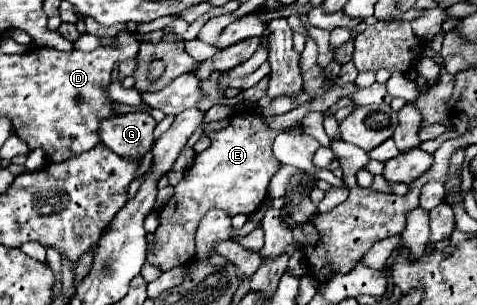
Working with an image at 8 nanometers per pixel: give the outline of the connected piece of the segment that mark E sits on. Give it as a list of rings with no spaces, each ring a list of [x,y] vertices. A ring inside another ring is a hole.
[[[246,112],[246,114],[232,116],[230,124],[224,130],[208,134],[208,138],[212,140],[210,148],[196,154],[194,164],[186,170],[184,180],[176,186],[174,196],[168,200],[168,204],[162,208],[162,212],[158,216],[160,224],[154,232],[154,242],[148,246],[146,262],[150,262],[152,266],[158,266],[162,272],[166,272],[174,266],[182,266],[188,260],[192,260],[194,258],[194,238],[196,238],[198,222],[212,208],[226,210],[230,216],[238,216],[238,214],[250,216],[262,206],[262,202],[266,200],[266,190],[268,190],[270,176],[278,170],[278,160],[272,156],[272,140],[278,132],[270,130],[266,124],[268,124],[268,120],[264,116],[258,116],[256,112]]]

